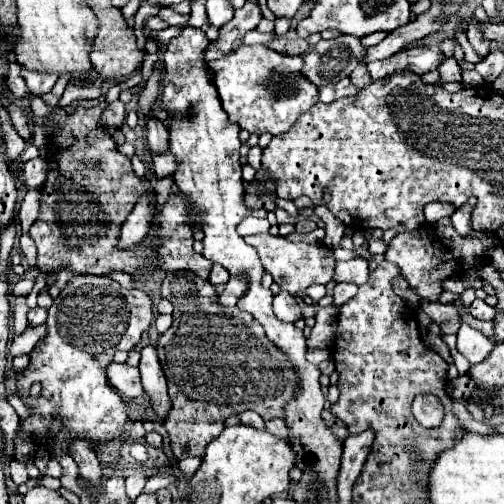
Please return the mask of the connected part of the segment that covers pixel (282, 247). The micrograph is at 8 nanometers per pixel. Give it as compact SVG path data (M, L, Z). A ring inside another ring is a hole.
M256 234L256 236L248 236L248 244L252 244L258 250L262 264L264 264L266 272L272 274L274 282L290 294L304 292L310 284L328 284L334 276L336 258L334 258L332 250L328 246L324 246L322 242L312 242L312 244L288 242L282 236Z

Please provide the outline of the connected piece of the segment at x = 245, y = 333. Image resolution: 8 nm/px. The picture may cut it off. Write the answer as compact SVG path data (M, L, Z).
M180 270L180 272L170 272L164 282L162 282L162 296L166 300L170 300L174 304L174 324L170 326L168 332L164 332L160 338L158 338L158 356L160 356L160 364L162 364L162 370L168 378L168 394L172 398L172 408L170 408L170 414L164 422L166 430L168 430L168 436L170 436L170 446L172 446L172 452L176 456L176 460L182 460L182 458L188 458L188 456L204 456L204 448L210 444L210 440L214 440L222 430L224 430L224 420L228 416L234 416L234 414L240 414L244 410L254 410L258 412L264 420L270 420L274 416L282 418L280 416L280 404L284 404L284 400L288 400L288 396L292 396L292 368L288 368L288 360L284 360L284 356L280 356L280 350L264 336L264 328L260 328L260 324L256 324L256 320L246 314L246 312L240 312L238 308L224 308L216 302L218 294L214 290L214 286L208 282L208 280L202 280L200 276L196 276L194 272L186 272L186 270Z

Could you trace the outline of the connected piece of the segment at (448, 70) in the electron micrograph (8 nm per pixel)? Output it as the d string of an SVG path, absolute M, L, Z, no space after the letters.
M452 56L452 58L446 58L440 66L438 66L440 74L442 74L442 82L460 82L462 80L462 68L458 64L458 60Z

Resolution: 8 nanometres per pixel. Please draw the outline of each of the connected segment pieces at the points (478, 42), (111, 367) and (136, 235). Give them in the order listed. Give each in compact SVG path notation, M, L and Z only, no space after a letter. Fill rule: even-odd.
M476 18L470 22L470 26L468 26L468 30L466 30L466 36L468 36L472 48L478 52L478 56L480 56L480 58L486 58L488 52L490 52L490 40L486 40L486 38L482 36Z
M110 362L106 366L106 378L112 388L116 388L120 394L126 398L140 398L144 396L144 388L140 384L140 372L136 366L130 364L120 364L120 362Z
M146 196L144 200L140 200L140 204L136 204L136 208L130 212L128 220L122 224L122 232L120 232L120 246L122 248L132 248L136 246L150 228L152 222L152 206L150 206L150 198Z

